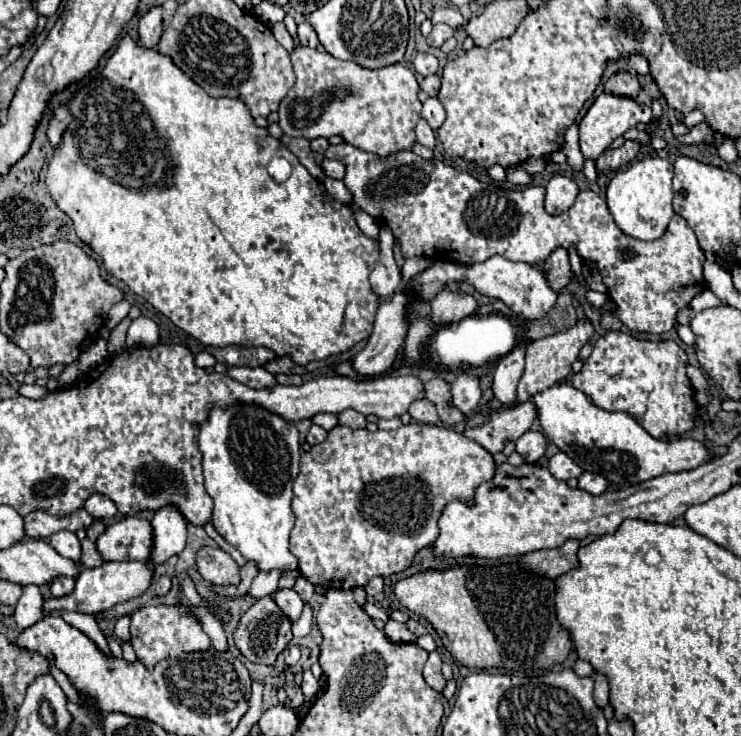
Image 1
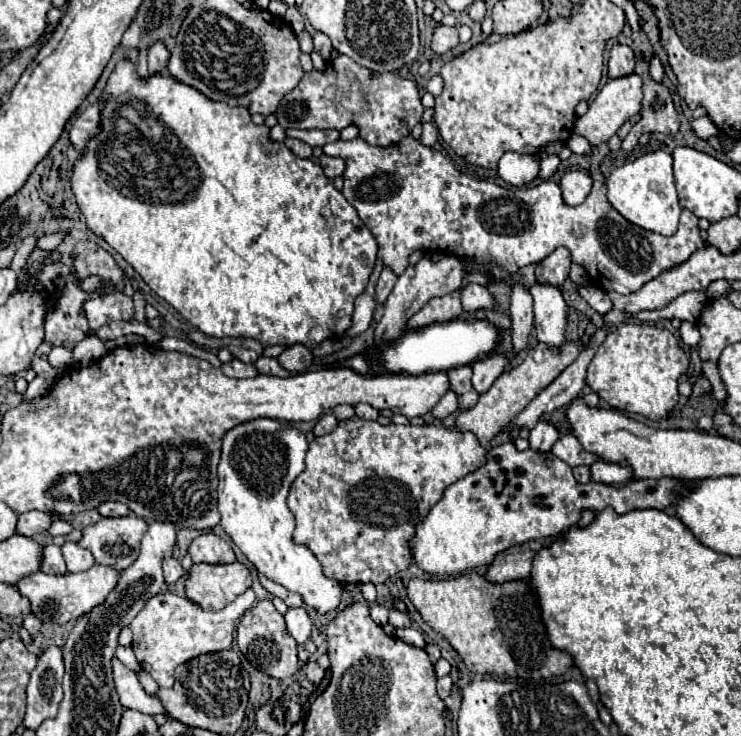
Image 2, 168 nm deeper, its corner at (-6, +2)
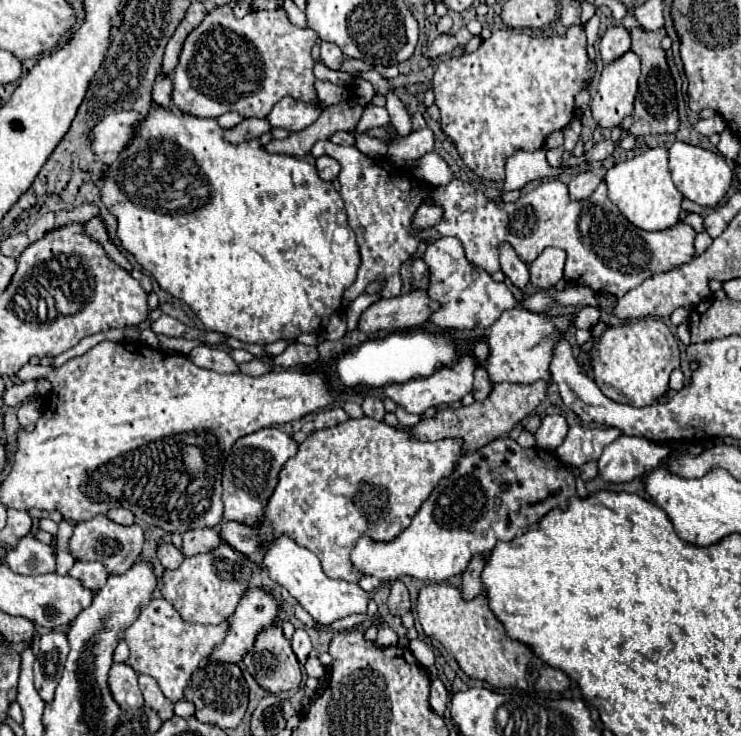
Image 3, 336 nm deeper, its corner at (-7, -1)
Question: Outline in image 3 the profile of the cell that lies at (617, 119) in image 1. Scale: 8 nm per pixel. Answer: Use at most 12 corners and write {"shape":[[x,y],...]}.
{"shape":[[640,57],[604,65],[590,103],[600,127],[632,115]]}

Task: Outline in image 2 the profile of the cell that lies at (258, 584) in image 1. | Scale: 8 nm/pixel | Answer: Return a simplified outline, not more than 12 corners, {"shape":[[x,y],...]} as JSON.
{"shape":[[253,588],[219,612],[173,592],[129,624],[137,662],[163,688],[175,666],[231,648]]}

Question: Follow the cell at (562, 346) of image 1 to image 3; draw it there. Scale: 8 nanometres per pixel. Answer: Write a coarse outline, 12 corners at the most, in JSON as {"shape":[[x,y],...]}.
{"shape":[[496,383],[484,401],[406,427],[420,441],[458,437],[476,451],[506,435],[548,383]]}

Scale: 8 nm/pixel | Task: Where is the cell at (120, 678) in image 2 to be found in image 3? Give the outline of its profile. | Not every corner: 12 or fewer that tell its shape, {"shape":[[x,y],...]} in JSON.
{"shape":[[176,701],[174,713],[192,717],[196,707],[190,701]]}

